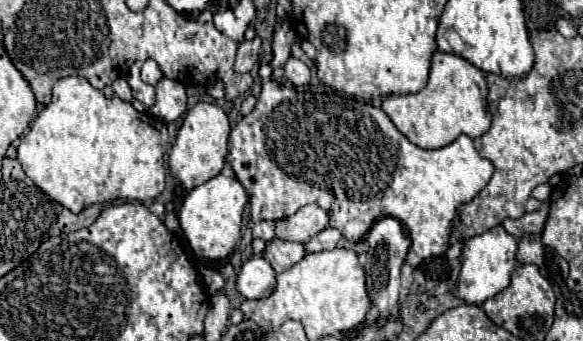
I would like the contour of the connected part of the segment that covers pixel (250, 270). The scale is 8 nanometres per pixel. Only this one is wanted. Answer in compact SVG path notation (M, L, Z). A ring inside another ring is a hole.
M252 257L238 269L236 289L246 299L264 299L276 287L276 273L264 257Z

